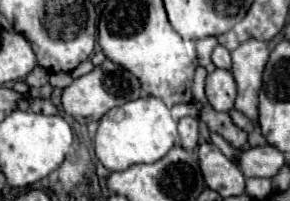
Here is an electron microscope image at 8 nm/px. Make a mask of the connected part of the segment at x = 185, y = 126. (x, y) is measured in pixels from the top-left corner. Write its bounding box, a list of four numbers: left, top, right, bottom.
[178,117,198,153]

